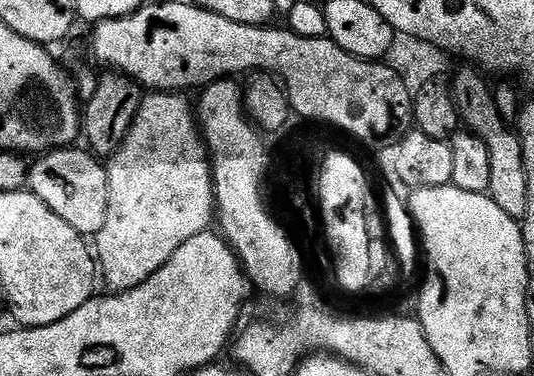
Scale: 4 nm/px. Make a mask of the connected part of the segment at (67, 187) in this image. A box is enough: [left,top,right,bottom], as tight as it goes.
[27,148,108,237]

